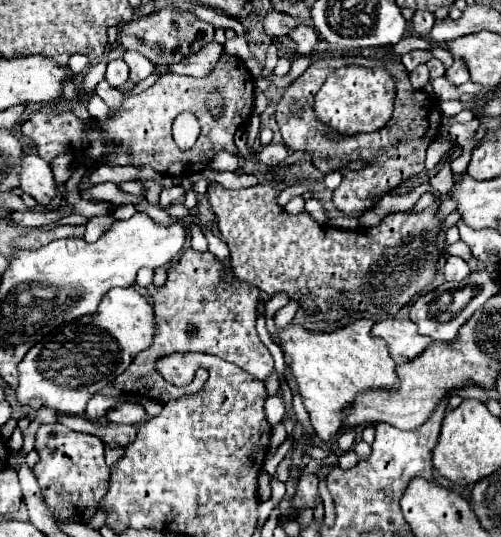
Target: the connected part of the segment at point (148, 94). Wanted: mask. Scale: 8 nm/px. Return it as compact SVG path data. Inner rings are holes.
M222 54L214 64L214 70L204 78L164 74L154 86L142 90L140 94L132 94L132 90L122 90L122 94L124 102L116 110L110 110L110 116L106 120L98 118L82 120L76 118L72 112L60 114L36 112L22 124L22 134L34 142L38 154L48 162L54 162L60 154L70 150L70 154L76 156L78 168L94 168L98 166L98 162L102 164L106 158L106 152L102 150L114 152L114 148L126 146L132 150L130 162L134 166L150 166L158 174L182 180L204 170L210 164L210 160L222 150L238 154L234 134L242 124L248 122L248 118L254 112L252 74L248 72L240 58L230 54ZM216 90L224 98L220 116L214 116L206 104L208 94ZM182 112L194 112L200 122L200 138L190 150L180 150L172 140L172 122Z

